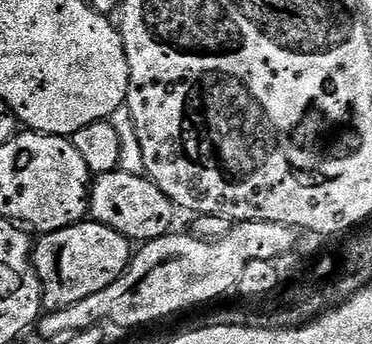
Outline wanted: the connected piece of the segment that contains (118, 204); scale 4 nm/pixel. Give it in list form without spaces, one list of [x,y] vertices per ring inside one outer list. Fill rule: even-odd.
[[[118,169],[94,175],[89,214],[94,221],[121,232],[132,243],[142,244],[172,233],[177,207],[150,178]]]

